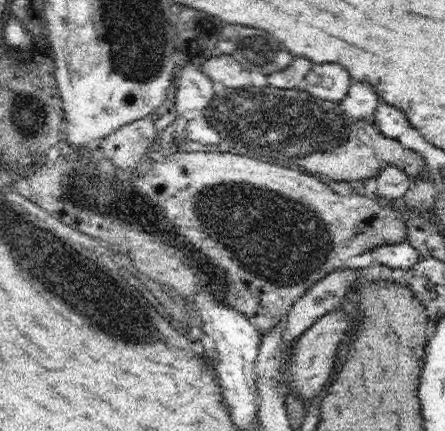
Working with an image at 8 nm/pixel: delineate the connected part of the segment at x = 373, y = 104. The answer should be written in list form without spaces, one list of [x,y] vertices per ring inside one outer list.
[[[358,82],[352,84],[346,98],[339,101],[346,112],[346,116],[356,120],[370,120],[373,122],[374,118],[360,118],[360,116],[370,116],[372,112],[376,112],[378,104],[380,104],[380,96],[374,94],[374,88],[366,82]]]

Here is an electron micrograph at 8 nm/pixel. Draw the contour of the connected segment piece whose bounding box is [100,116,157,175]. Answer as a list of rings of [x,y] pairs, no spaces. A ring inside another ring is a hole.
[[[145,116],[104,137],[100,149],[119,169],[118,174],[132,175],[142,156],[150,154],[150,147],[157,140],[152,120]]]

